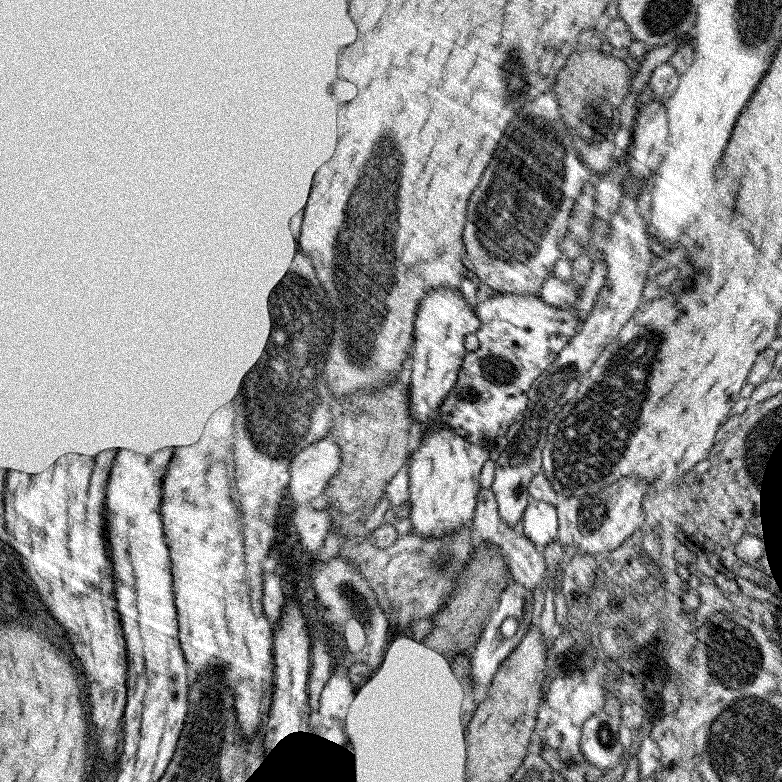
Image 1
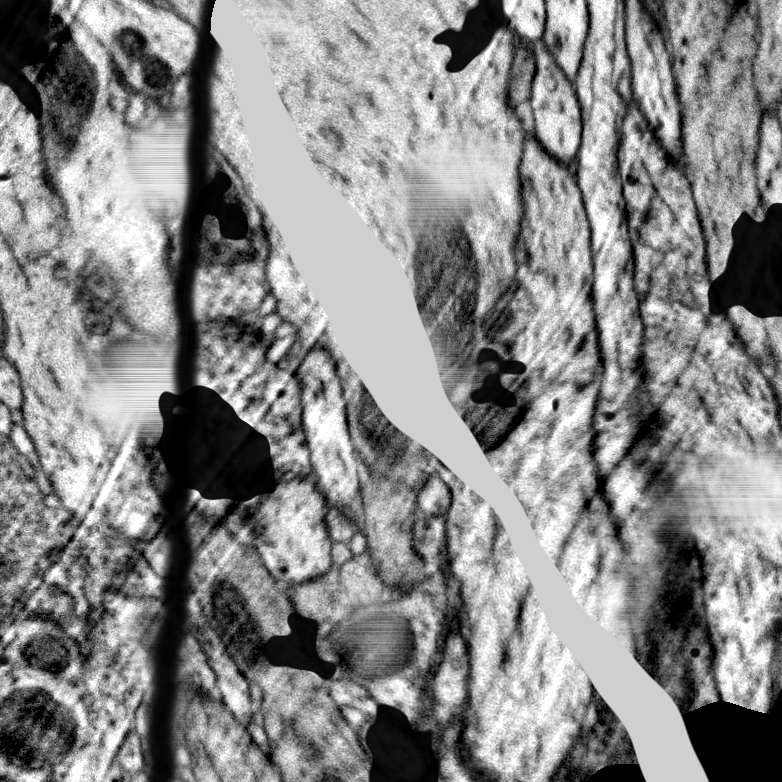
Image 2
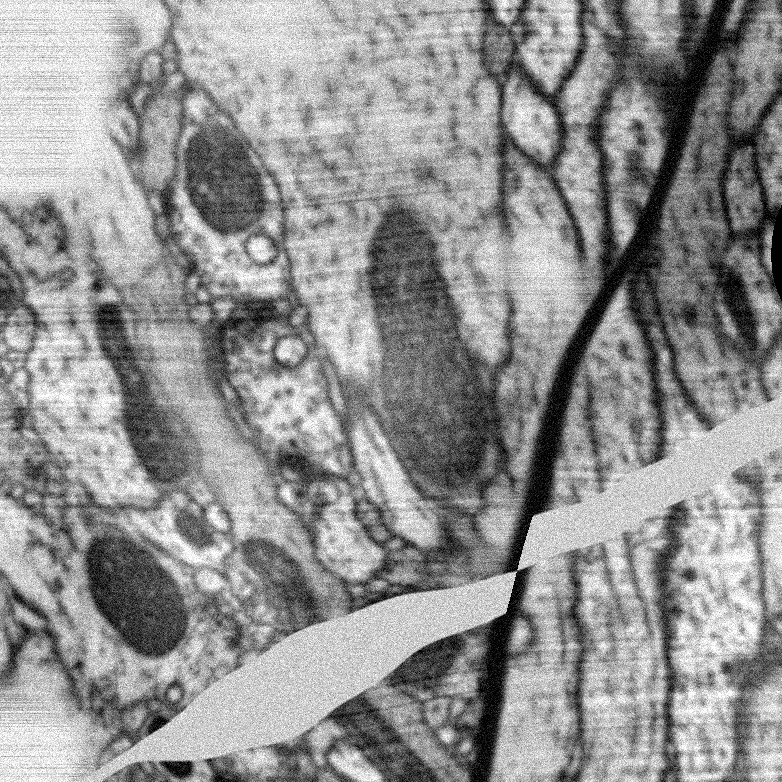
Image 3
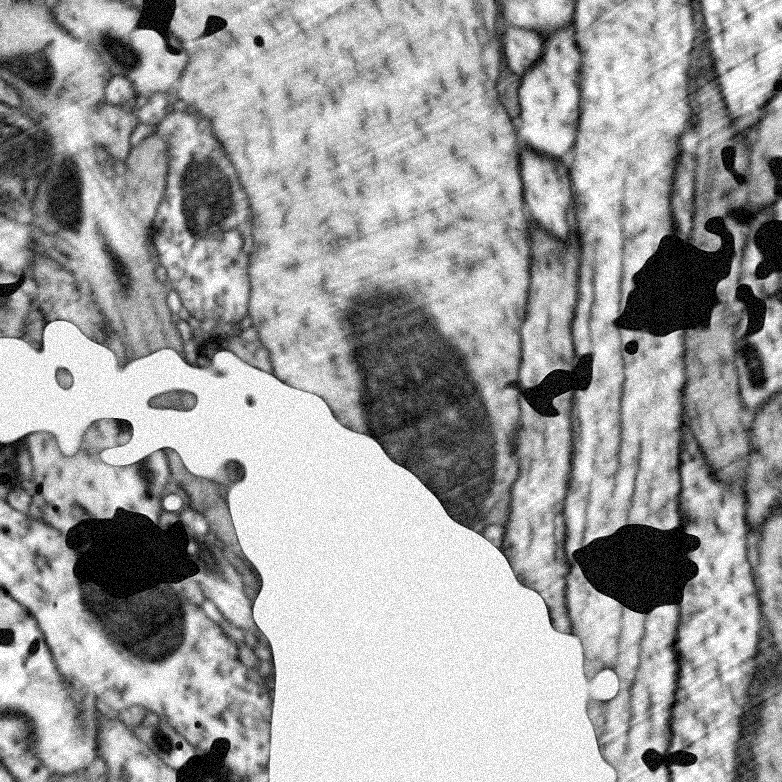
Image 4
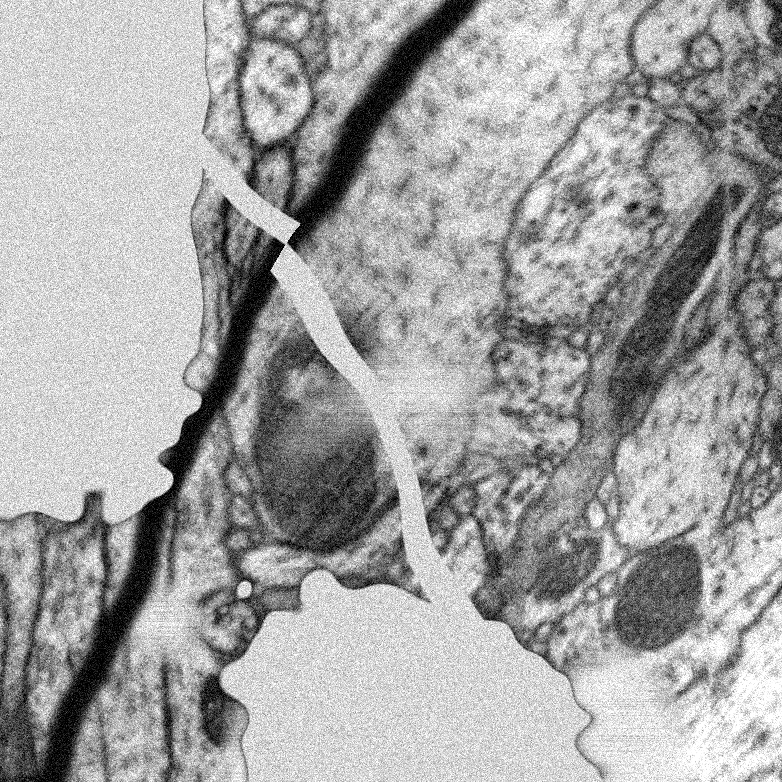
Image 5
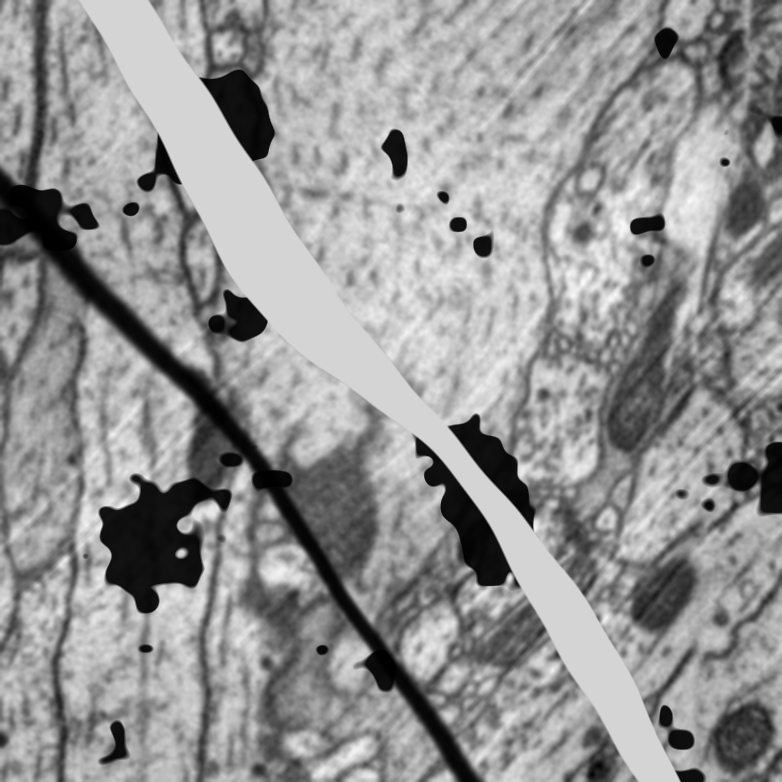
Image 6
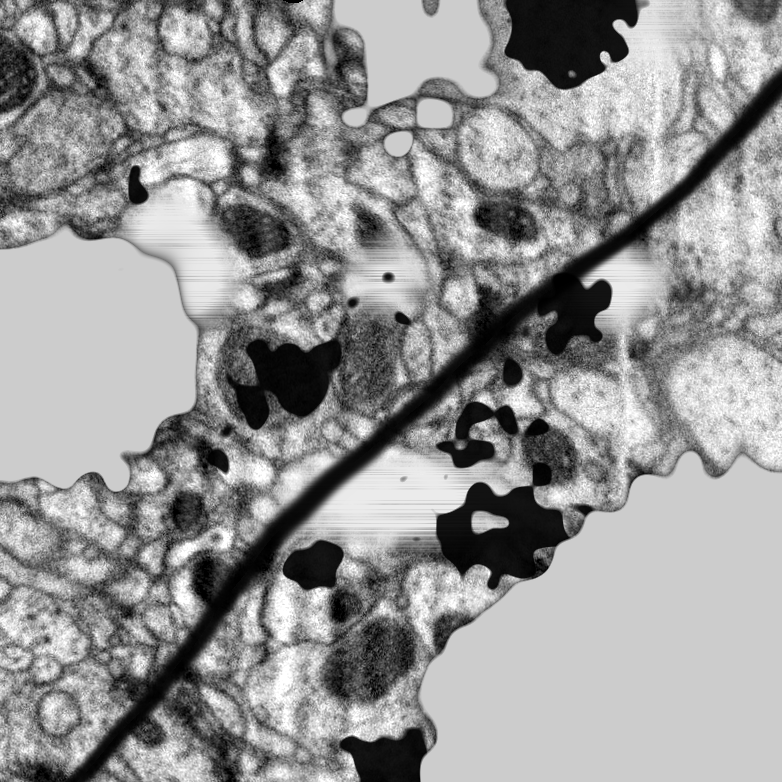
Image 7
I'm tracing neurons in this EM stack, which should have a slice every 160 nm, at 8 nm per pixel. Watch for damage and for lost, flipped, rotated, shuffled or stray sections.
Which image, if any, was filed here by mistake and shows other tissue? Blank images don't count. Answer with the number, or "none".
7

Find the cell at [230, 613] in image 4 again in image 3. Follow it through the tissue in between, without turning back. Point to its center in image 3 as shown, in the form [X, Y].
[179, 525]

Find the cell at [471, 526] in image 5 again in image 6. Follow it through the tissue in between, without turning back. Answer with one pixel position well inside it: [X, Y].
[425, 643]

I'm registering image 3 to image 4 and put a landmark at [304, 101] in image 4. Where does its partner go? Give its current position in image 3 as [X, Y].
[288, 74]

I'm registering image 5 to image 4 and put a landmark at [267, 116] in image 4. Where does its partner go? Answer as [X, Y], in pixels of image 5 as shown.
[517, 107]

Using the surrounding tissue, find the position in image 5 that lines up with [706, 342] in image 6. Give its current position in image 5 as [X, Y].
[736, 302]

